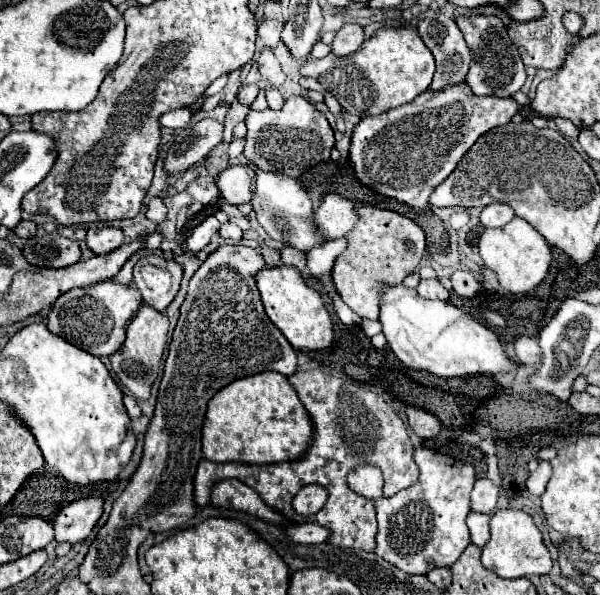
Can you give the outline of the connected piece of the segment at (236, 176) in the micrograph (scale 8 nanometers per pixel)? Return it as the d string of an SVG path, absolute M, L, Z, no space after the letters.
M228 166L218 176L218 188L228 204L240 206L254 198L254 170L252 166Z

